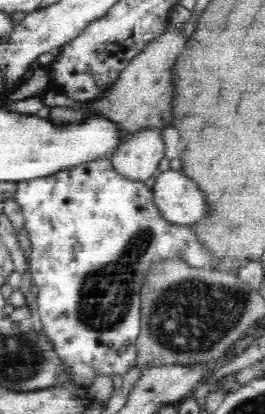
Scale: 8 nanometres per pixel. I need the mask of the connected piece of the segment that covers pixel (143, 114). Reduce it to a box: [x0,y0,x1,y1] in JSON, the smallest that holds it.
[46,30,187,139]

